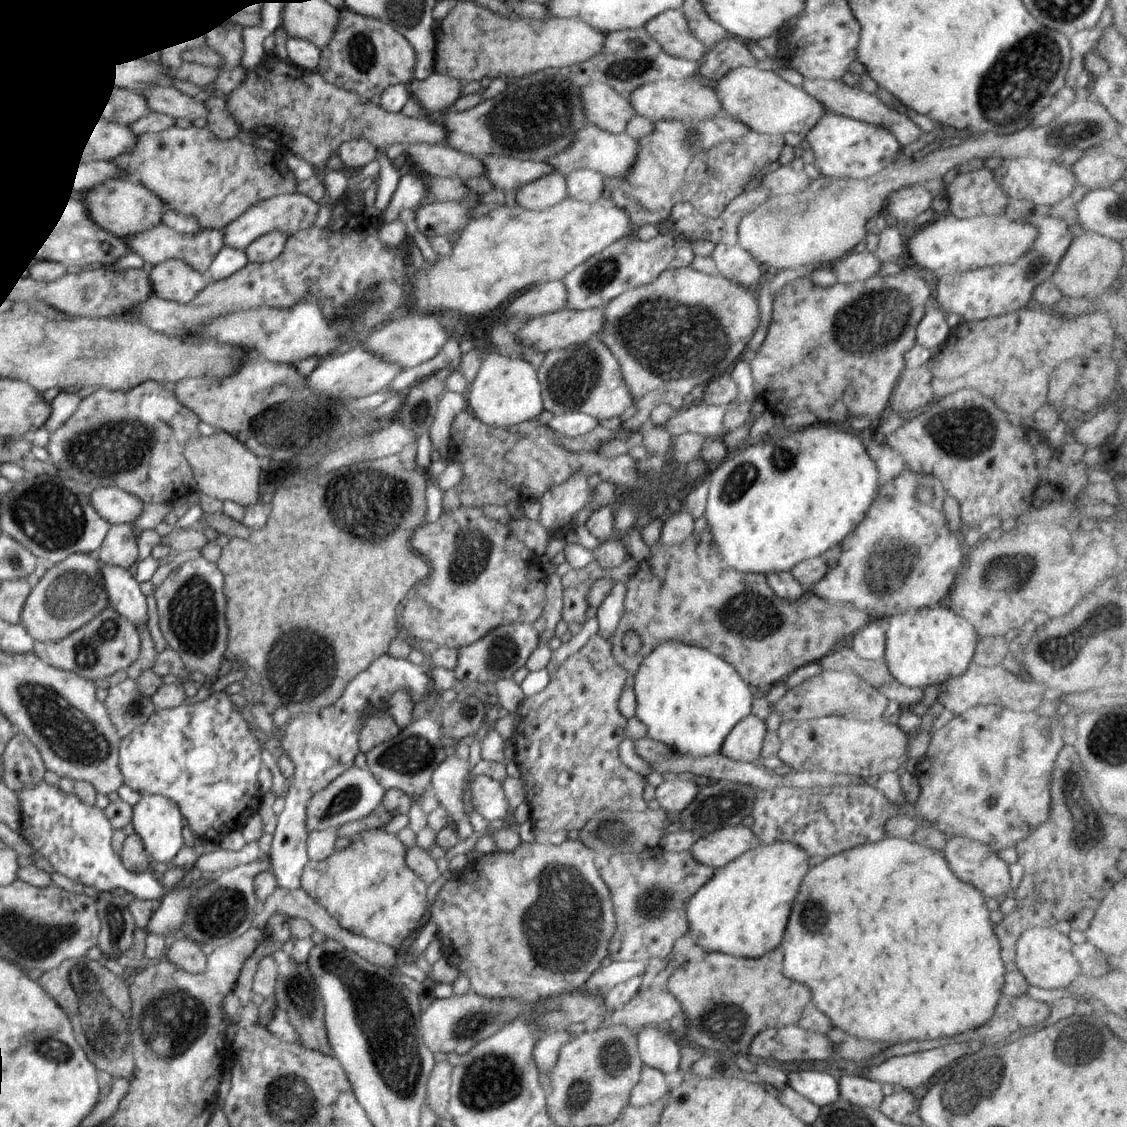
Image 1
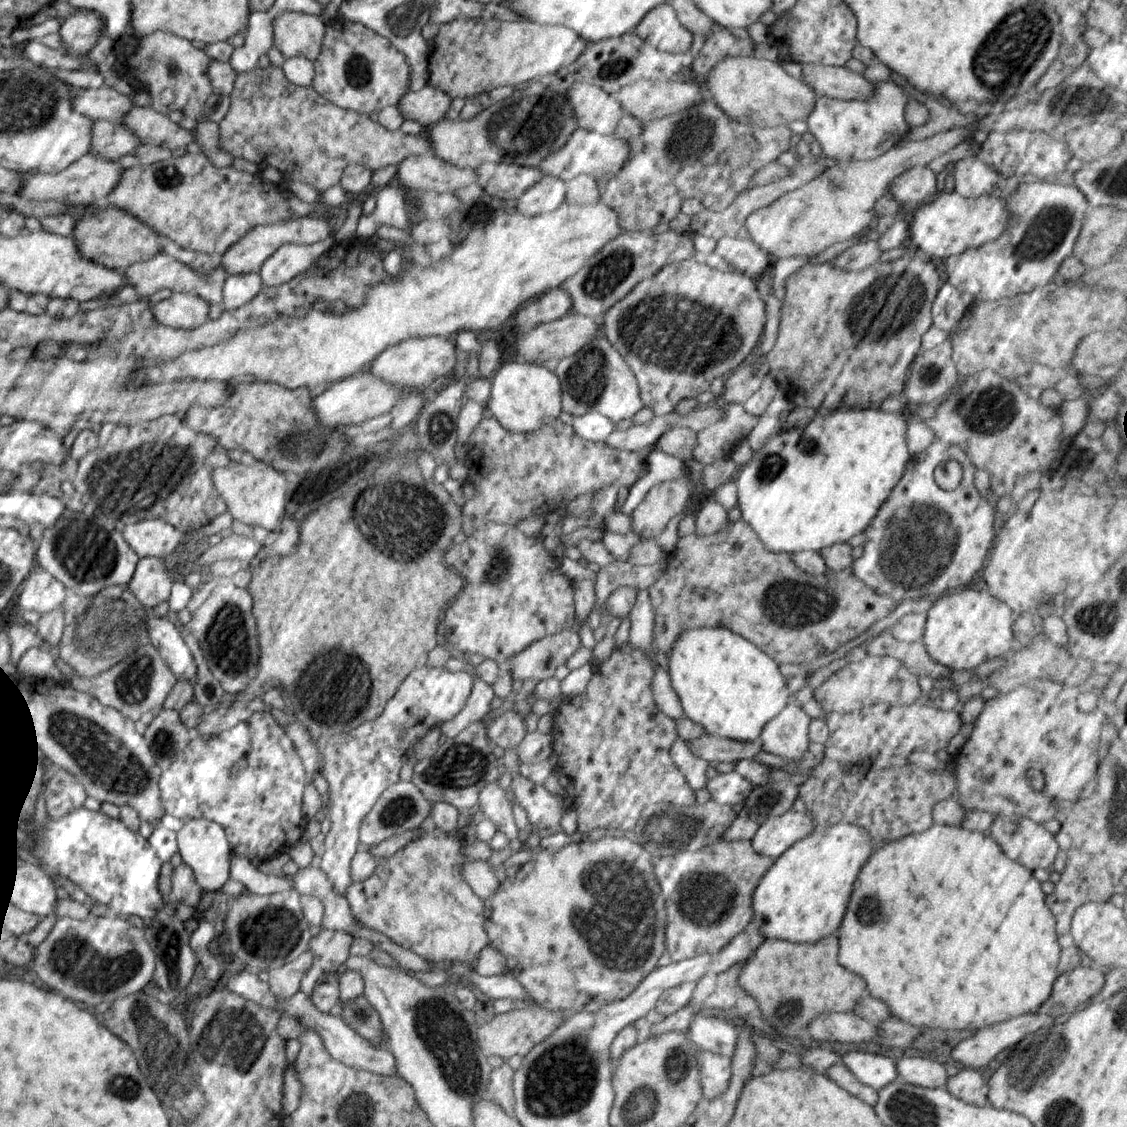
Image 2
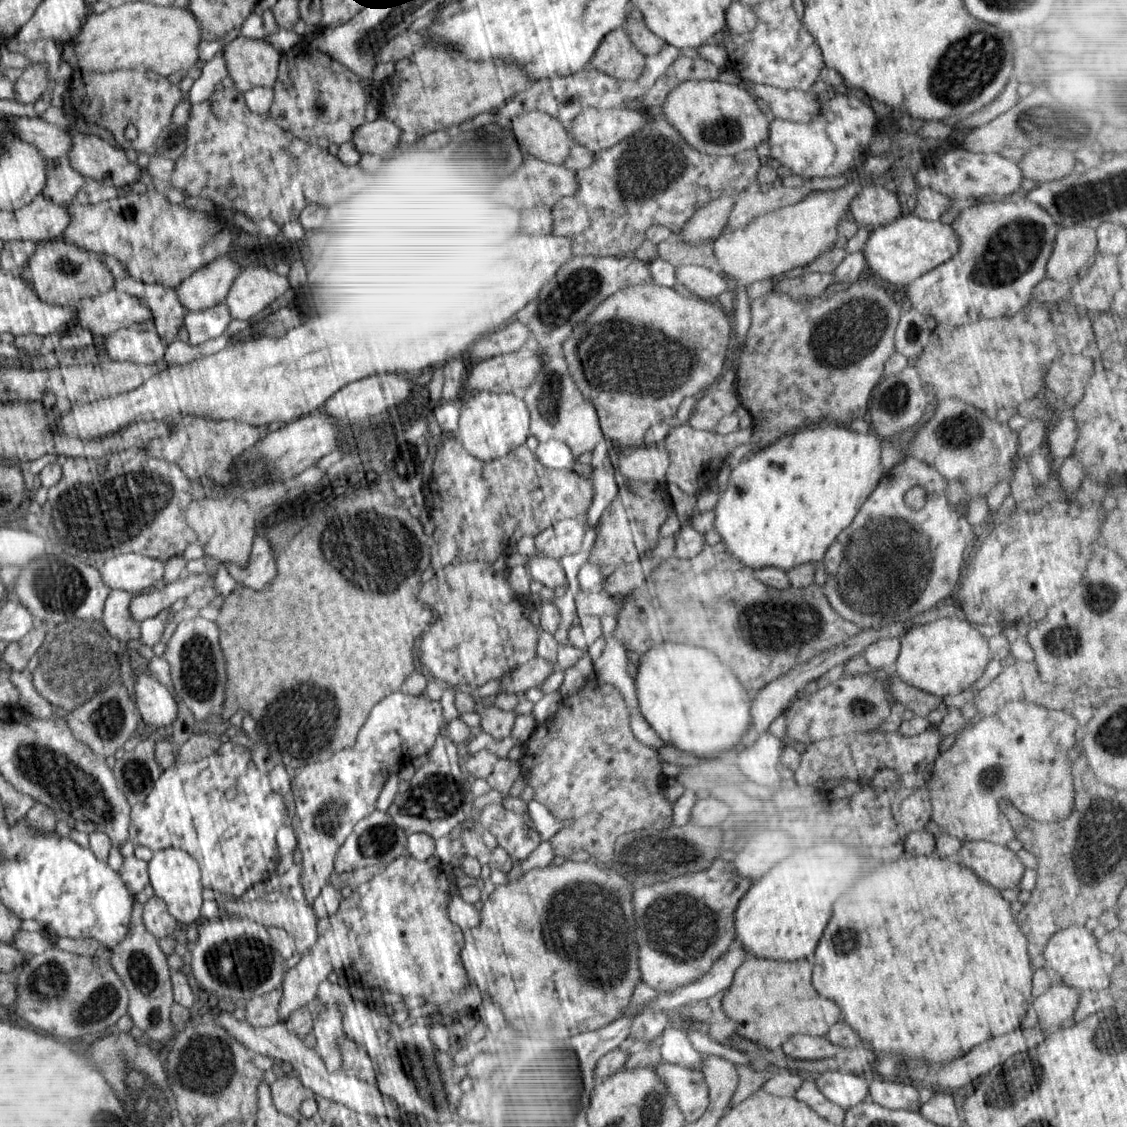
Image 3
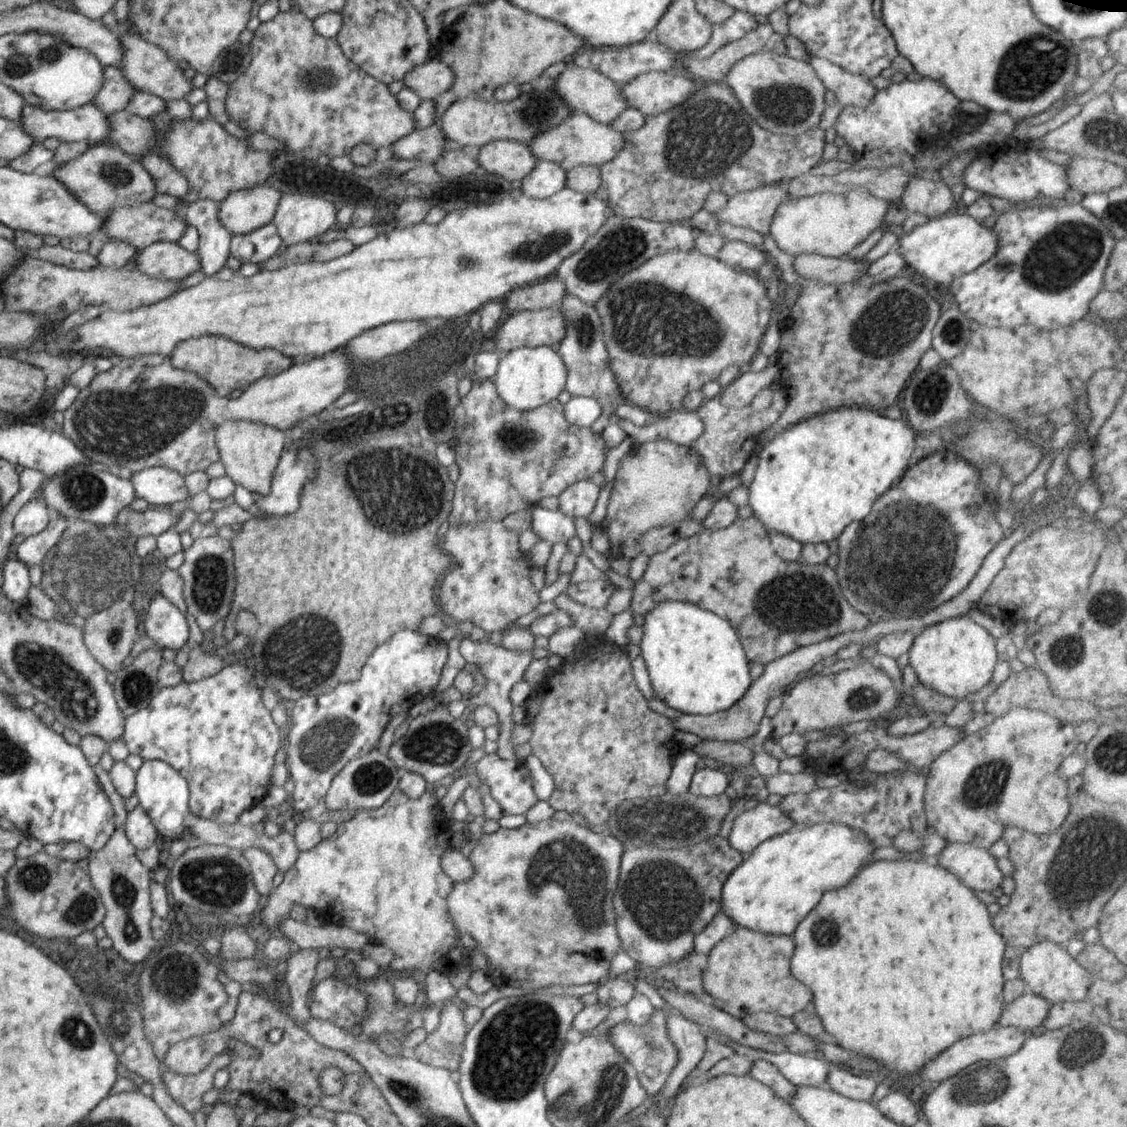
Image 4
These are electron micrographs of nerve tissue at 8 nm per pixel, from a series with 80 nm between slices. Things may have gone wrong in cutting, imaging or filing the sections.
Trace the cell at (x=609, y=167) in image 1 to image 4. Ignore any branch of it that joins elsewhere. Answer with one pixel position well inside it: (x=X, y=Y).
(x=578, y=141)

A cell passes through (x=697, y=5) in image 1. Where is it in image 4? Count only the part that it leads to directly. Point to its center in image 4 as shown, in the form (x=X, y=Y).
(x=706, y=2)

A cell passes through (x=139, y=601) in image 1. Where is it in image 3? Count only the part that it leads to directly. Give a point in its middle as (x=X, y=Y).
(x=156, y=705)

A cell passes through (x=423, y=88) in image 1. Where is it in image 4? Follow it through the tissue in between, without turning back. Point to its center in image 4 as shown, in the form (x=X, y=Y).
(x=430, y=80)

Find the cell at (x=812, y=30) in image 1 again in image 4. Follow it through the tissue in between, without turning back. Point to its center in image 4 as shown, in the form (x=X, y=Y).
(x=842, y=28)

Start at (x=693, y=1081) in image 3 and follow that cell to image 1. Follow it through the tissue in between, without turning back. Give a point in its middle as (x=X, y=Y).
(x=653, y=1085)

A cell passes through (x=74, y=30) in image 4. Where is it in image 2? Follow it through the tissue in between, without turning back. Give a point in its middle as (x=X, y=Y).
(x=103, y=105)

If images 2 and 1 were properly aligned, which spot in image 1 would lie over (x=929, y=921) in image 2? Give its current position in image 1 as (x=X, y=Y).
(x=872, y=942)

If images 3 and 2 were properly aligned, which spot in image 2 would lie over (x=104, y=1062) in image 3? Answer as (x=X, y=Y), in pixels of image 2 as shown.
(x=126, y=1030)

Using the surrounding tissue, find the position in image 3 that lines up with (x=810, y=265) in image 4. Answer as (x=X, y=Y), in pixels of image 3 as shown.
(x=761, y=287)

